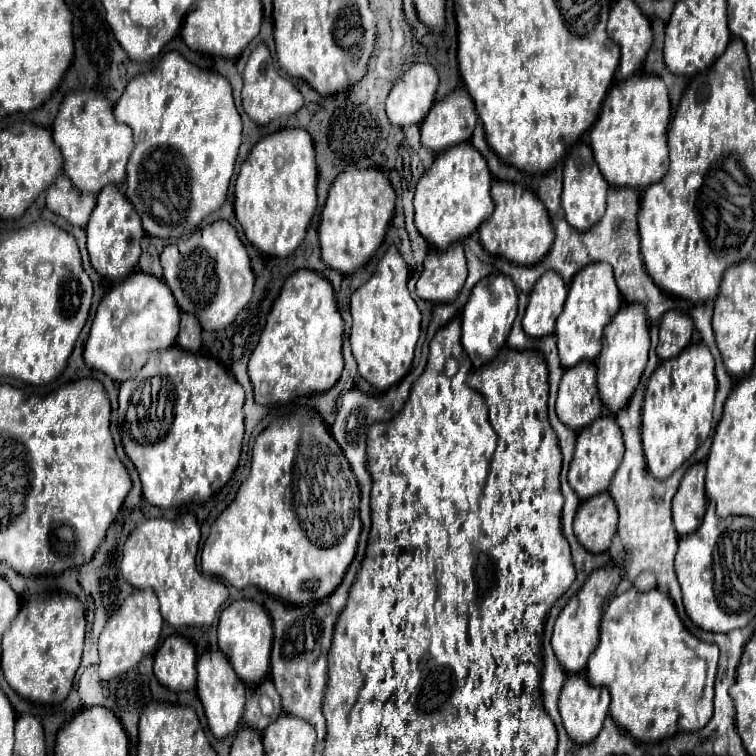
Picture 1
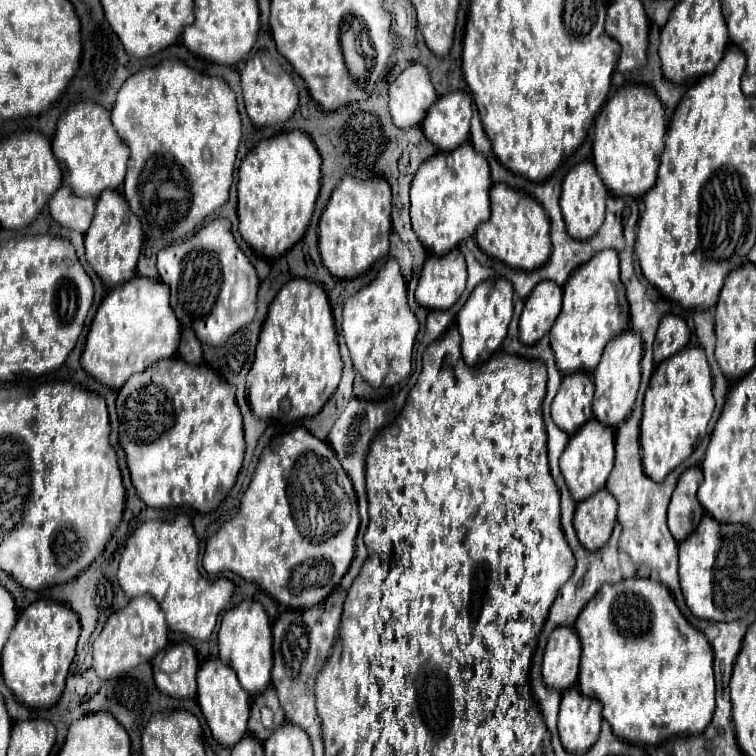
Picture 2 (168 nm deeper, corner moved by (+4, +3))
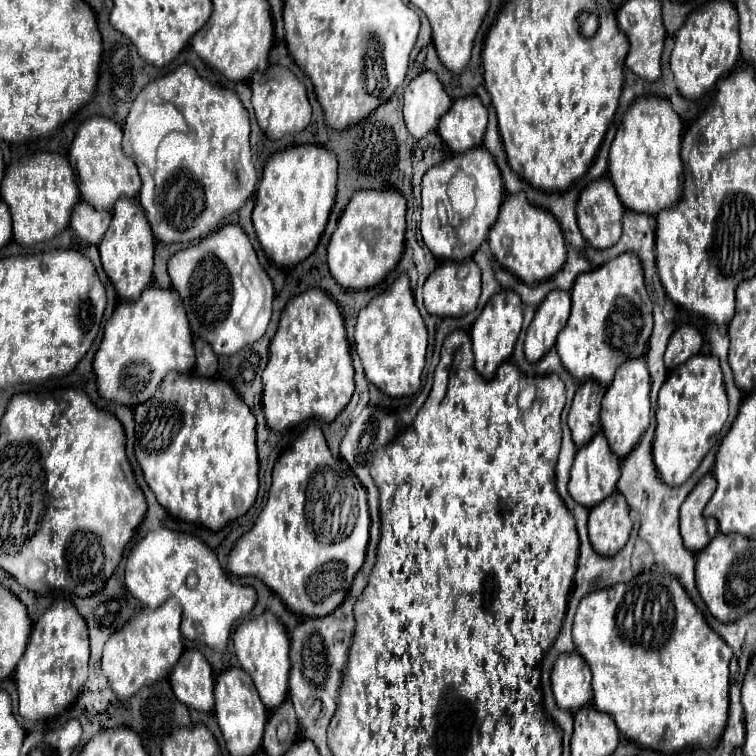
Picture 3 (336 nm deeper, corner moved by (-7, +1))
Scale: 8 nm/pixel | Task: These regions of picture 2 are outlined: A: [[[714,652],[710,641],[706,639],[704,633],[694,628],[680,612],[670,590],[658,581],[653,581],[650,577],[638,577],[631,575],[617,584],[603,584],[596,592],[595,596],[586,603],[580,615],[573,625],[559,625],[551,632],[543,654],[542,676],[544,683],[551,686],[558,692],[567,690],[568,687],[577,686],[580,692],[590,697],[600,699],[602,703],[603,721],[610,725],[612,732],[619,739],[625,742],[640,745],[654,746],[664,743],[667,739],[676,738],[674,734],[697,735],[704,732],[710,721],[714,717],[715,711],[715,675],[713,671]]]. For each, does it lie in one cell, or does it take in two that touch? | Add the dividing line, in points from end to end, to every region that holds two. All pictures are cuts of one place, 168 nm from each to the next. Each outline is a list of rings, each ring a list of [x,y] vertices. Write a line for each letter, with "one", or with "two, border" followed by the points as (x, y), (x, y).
A: two, border (573, 625), (581, 641), (576, 685)

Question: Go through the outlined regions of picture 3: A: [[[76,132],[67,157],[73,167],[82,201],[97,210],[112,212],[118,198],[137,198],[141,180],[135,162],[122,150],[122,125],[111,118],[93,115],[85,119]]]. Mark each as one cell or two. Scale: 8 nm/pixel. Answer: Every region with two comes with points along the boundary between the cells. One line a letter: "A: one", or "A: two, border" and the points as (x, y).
A: one

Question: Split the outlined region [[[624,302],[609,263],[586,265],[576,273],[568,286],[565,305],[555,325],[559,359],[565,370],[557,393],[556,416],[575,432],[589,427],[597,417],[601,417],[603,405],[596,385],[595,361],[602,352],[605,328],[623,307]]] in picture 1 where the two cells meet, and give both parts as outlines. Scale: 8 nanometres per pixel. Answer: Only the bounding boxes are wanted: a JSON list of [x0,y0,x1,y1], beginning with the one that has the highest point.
[[555,263,624,370],[556,361,602,432]]

